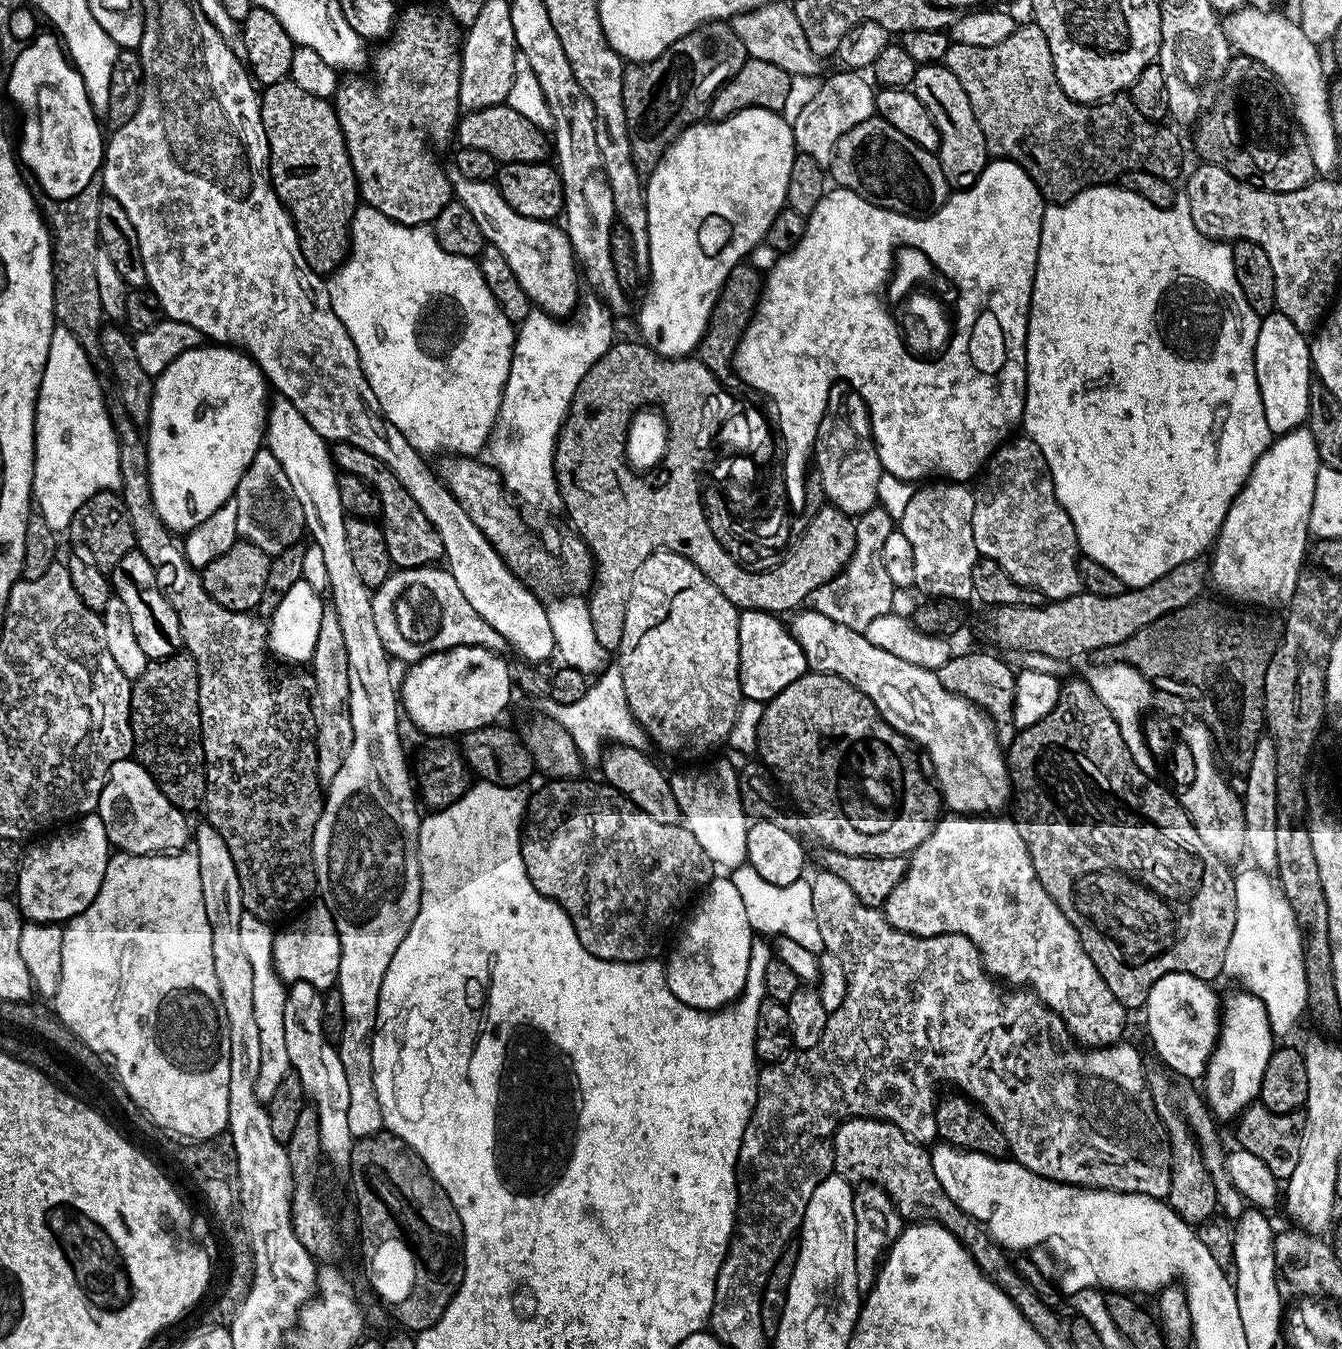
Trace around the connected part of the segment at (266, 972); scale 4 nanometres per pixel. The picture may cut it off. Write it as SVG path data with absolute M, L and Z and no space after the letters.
M245 915L244 944L248 947L246 954L250 957L250 966L256 970L254 1019L258 1022L258 1039L262 1042L262 1066L258 1066L256 1093L260 1101L267 1102L274 1094L274 1089L282 1083L282 1078L290 1074L292 1063L290 1054L286 1054L286 1026L282 1022L286 1010L286 991L283 987L276 988L271 954L273 933L264 928L256 929L258 926L264 927L261 924L259 916Z

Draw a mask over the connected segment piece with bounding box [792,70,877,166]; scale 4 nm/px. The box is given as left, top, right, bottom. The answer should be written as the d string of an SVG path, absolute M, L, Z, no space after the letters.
M839 70L833 76L825 75L820 81L820 89L802 107L801 114L792 123L792 133L799 155L814 158L814 162L831 165L834 158L834 146L846 130L854 130L858 122L866 122L876 115L877 89L867 75L856 70Z

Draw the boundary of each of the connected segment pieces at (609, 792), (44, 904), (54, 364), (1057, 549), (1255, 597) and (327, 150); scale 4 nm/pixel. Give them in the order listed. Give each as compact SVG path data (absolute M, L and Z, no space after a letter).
M552 778L544 782L548 784L542 785L536 793L533 791L529 795L528 807L524 810L524 822L520 833L520 849L522 850L522 862L526 866L526 874L532 885L543 896L553 900L568 915L574 930L578 934L578 942L582 942L582 946L590 954L594 954L603 960L613 960L623 964L637 964L643 960L654 960L663 957L666 952L666 945L669 943L668 931L675 926L680 911L684 907L687 909L693 897L701 890L707 889L708 883L713 880L714 865L712 859L706 854L706 850L702 850L698 838L694 838L694 834L690 834L690 830L684 827L683 823L667 824L666 822L658 822L657 819L650 818L650 814L646 814L646 810L634 806L634 802L630 802L630 798L623 796L611 784L607 782L595 784L592 780L584 779Z
M99 814L79 817L76 826L73 832L52 836L41 844L27 845L14 896L28 920L39 924L60 924L73 920L90 906L90 902L94 902L104 881L110 855L106 826L102 826Z
M62 326L52 329L50 354L46 354L46 370L42 370L42 386L36 399L32 494L38 514L57 534L68 529L82 502L111 493L122 484L110 404L104 401L104 388L92 364L93 357L70 330Z
M1016 434L1005 440L992 453L988 463L979 473L974 484L972 529L974 546L980 556L998 562L998 566L1002 566L1002 570L1006 570L1006 574L1010 574L1014 582L1038 590L1045 601L1065 600L1076 596L1082 590L1078 574L1078 560L1082 555L1082 545L1076 537L1074 522L1070 522L1070 514L1066 514L1062 502L1058 502L1050 466L1042 450L1038 450L1038 446L1028 435Z
M1306 426L1297 428L1295 432L1277 435L1260 455L1248 475L1248 481L1234 498L1210 552L1210 584L1221 592L1221 597L1233 596L1237 605L1255 606L1260 610L1276 610L1272 608L1279 604L1280 607L1287 606L1292 600L1296 583L1305 567L1304 556L1306 560L1310 548L1310 506L1314 506L1314 490L1321 467L1318 446Z
M291 78L269 84L260 96L260 117L268 143L268 176L284 203L310 270L327 277L346 259L352 215L358 207L356 175L346 150L342 126L328 100L302 90Z

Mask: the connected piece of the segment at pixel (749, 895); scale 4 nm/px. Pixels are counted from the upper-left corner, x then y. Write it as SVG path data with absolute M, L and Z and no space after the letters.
M747 864L733 869L730 878L737 887L742 902L745 903L746 918L749 919L755 933L764 936L786 936L807 950L817 954L823 951L822 934L819 933L814 913L813 890L807 879L802 878L788 886L776 886L774 883L760 878L758 872Z

